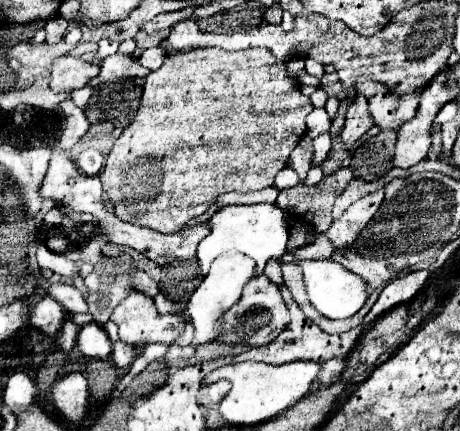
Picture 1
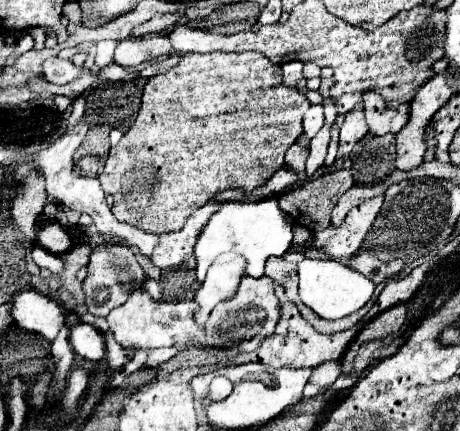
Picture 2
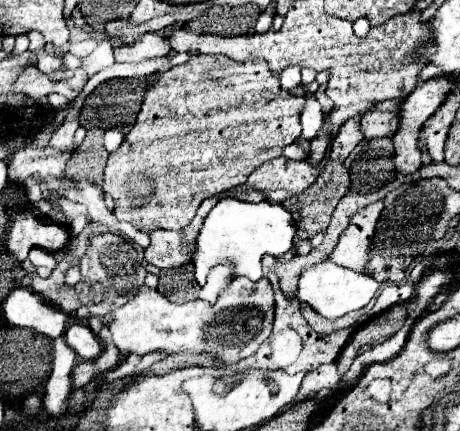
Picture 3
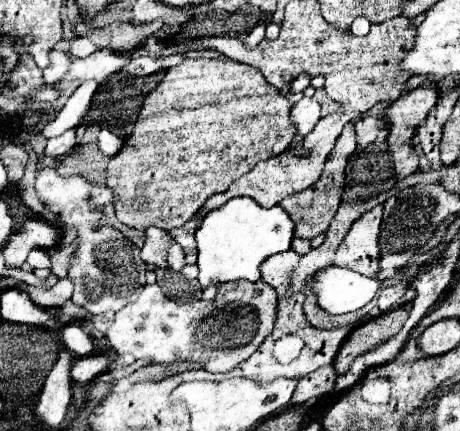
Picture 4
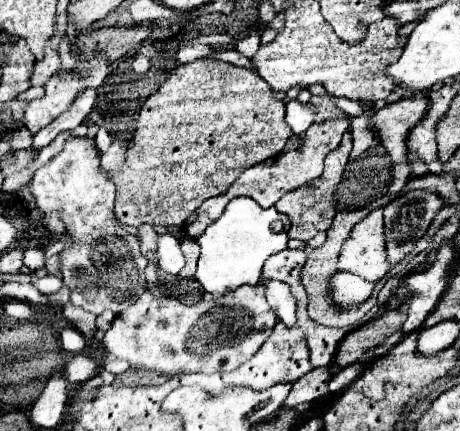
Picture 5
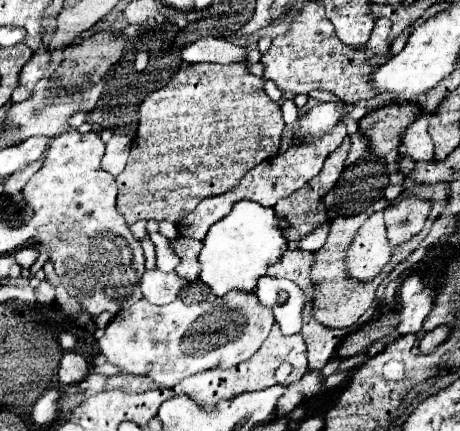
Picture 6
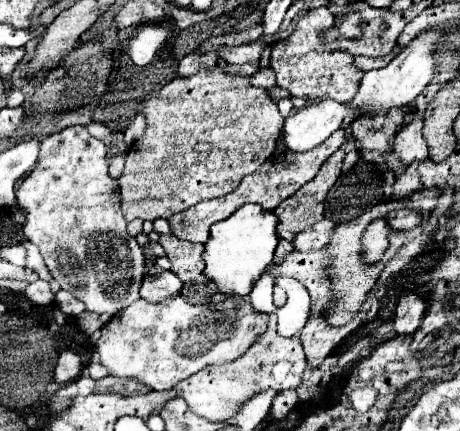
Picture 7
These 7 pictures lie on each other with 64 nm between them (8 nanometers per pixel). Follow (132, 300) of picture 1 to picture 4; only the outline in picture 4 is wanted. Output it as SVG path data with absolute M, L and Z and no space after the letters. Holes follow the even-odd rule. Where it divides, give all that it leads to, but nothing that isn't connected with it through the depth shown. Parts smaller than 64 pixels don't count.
M264 280L222 284L214 300L196 300L178 304L168 298L158 284L144 286L136 302L116 312L106 340L114 354L132 354L150 364L194 362L208 372L230 372L250 358L264 338L272 332L276 320L278 296Z

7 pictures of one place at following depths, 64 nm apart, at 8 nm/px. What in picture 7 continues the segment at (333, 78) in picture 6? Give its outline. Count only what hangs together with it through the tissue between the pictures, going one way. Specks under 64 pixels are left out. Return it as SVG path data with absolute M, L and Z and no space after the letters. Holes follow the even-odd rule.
M326 6L306 12L292 36L286 40L278 40L272 48L270 66L276 72L276 84L286 88L290 96L354 96L362 72L352 64L352 56L346 52L338 52L332 46L320 40L320 34L334 24L332 14Z

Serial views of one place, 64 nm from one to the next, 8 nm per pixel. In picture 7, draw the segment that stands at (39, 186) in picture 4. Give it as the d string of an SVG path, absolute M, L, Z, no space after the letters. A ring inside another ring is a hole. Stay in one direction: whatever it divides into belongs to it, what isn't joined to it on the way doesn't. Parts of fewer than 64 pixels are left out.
M84 126L64 128L40 144L38 160L32 172L20 184L16 200L18 208L26 212L26 222L22 226L24 238L38 246L60 288L82 300L86 304L86 310L114 316L140 298L138 290L144 274L144 254L136 238L126 232L126 218L120 210L118 184L108 176L108 164L104 156L106 144L90 136Z

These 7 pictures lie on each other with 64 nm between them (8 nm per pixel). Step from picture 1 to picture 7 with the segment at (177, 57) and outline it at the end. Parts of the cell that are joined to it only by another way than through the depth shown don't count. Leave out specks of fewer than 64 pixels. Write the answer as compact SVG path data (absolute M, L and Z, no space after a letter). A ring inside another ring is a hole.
M220 68L200 70L188 78L174 78L162 88L162 92L152 94L142 114L148 120L148 128L144 136L130 146L130 152L126 154L126 168L120 176L122 212L128 222L134 218L168 218L170 214L182 212L202 200L230 194L246 174L260 168L272 156L284 126L284 118L276 102L264 88L256 88L248 82L248 78L230 76Z

